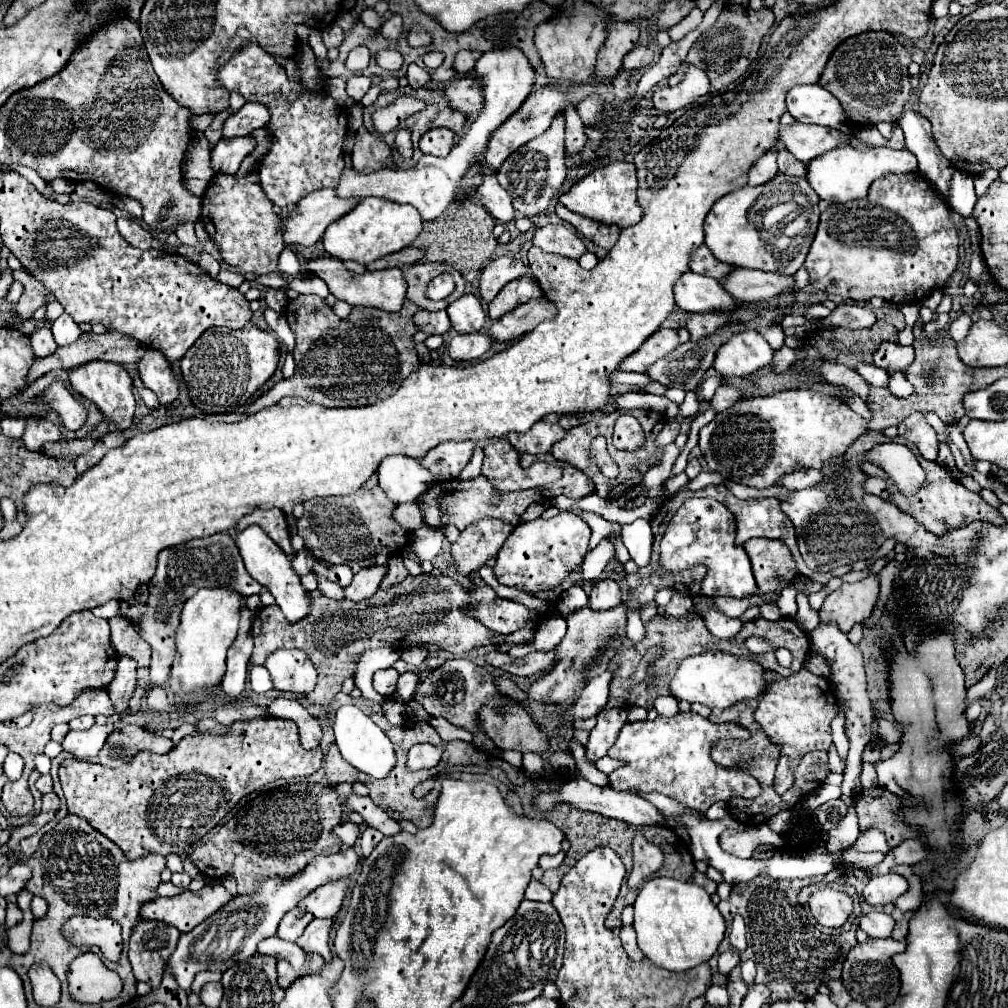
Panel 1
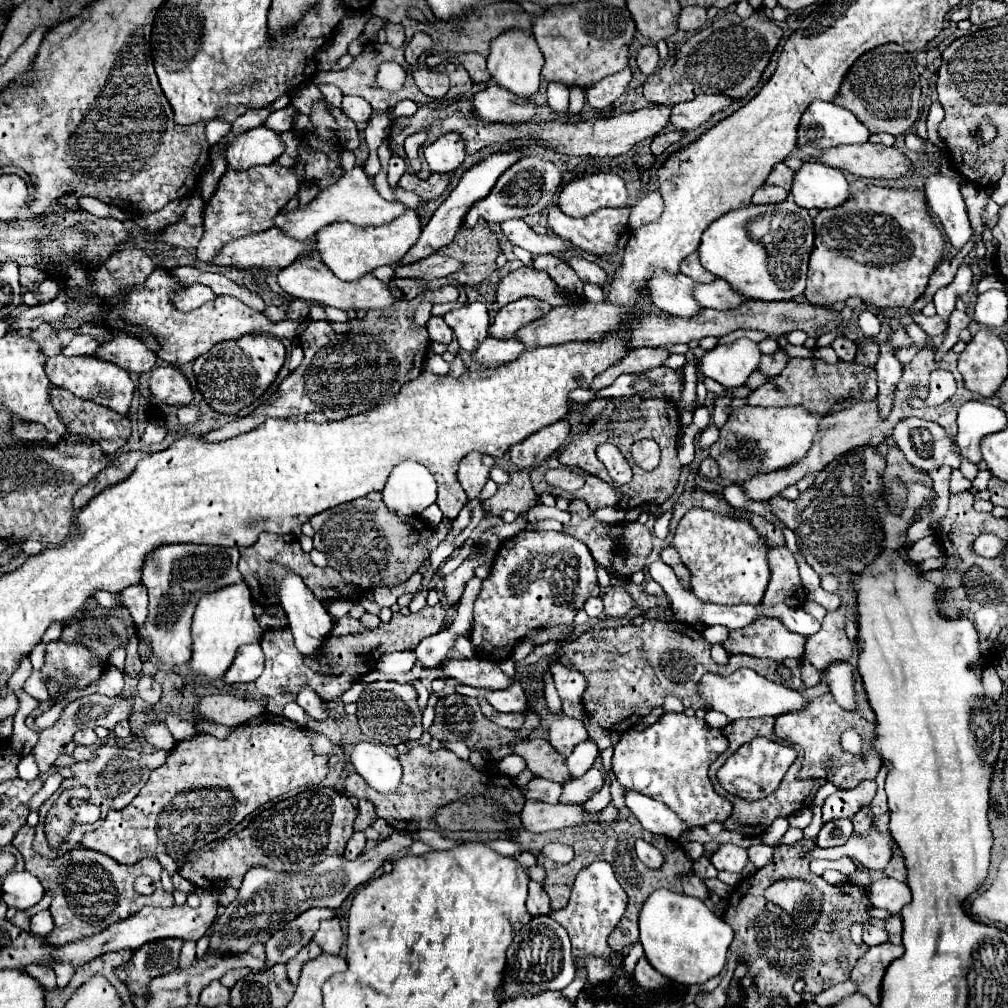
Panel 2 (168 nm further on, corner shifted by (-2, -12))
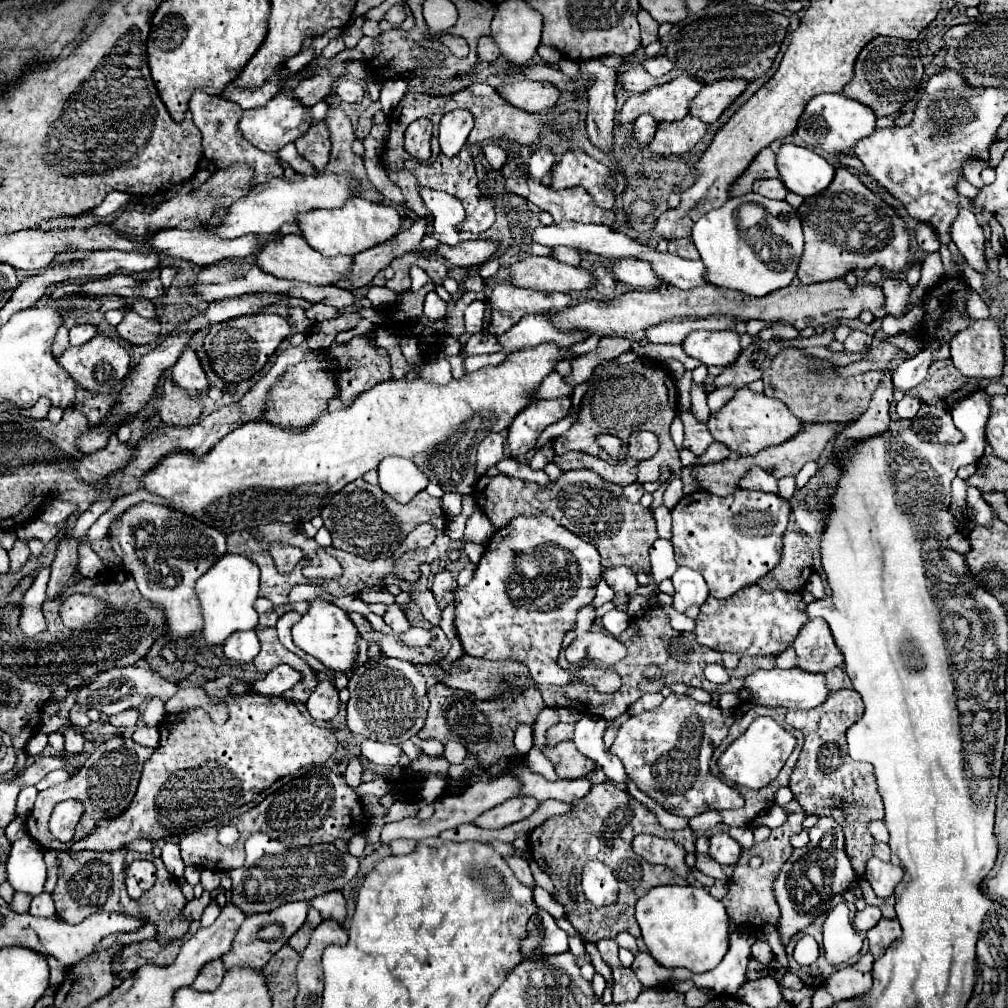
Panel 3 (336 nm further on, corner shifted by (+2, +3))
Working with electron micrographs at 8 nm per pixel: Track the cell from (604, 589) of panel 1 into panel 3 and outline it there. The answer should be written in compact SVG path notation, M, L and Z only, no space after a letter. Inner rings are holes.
M613 567L613 569L607 569L607 571L603 573L603 577L605 577L607 585L609 585L615 593L623 591L623 593L631 595L631 593L637 589L637 585L639 585L637 579L635 579L635 573L633 573L629 567Z

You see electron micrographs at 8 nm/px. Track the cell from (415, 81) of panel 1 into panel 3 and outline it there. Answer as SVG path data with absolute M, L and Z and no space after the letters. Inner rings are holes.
M387 79L383 89L381 89L381 97L379 97L383 113L389 113L401 101L401 97L405 93L407 93L407 81L403 81L403 79Z

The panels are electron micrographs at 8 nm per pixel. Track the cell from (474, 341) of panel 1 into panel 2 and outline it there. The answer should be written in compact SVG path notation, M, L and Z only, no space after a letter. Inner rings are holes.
M487 338L475 352L473 358L479 364L485 366L495 366L495 364L507 364L511 360L517 360L517 356L521 356L521 352L525 350L525 346L521 346L521 342L517 338L509 338L509 340L497 340L497 338Z

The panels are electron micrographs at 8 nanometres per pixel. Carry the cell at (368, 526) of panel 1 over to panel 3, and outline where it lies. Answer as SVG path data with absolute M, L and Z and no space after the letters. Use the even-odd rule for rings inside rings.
M363 479L349 483L343 487L343 491L333 495L331 501L323 507L321 519L333 537L333 547L365 559L389 557L405 539L405 535L421 523L431 523L439 533L445 531L445 513L441 511L441 499L431 497L427 491L421 491L409 503L401 505L393 497L385 495L379 485L369 485Z

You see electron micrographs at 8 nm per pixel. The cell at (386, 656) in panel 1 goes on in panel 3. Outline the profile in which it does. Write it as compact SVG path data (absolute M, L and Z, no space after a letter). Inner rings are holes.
M411 627L409 631L405 633L399 633L399 641L409 645L409 647L423 647L423 645L429 645L433 639L433 635L425 629L419 629L419 627Z

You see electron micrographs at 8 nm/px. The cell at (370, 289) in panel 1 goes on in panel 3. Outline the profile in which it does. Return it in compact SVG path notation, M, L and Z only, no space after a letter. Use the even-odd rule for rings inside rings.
M285 235L281 239L275 239L267 243L257 253L257 265L265 269L267 273L281 277L281 279L297 279L311 285L337 285L343 279L351 277L353 271L353 259L351 257L323 257L317 253L301 235Z

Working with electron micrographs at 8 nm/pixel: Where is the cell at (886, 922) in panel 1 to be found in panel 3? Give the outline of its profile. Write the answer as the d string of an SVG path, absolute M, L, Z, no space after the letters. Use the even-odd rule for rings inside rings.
M867 905L863 911L859 911L857 915L855 915L855 927L859 929L859 931L869 931L871 927L875 927L879 921L881 921L881 911L877 909L877 907L871 907L871 905Z

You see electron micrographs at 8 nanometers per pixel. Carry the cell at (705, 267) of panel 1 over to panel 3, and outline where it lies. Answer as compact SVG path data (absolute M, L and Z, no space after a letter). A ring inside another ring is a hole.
M671 239L669 241L669 253L679 255L683 259L699 259L699 251L695 249L691 239Z

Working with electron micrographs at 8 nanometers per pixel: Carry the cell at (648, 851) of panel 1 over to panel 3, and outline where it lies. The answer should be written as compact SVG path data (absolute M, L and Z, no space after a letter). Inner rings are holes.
M637 835L633 839L633 851L649 863L667 865L685 879L689 875L689 867L685 863L685 849L673 841L657 839L653 835Z

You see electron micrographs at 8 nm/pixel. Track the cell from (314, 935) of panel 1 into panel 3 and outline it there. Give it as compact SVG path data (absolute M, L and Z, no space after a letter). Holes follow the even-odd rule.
M333 891L333 893L325 893L325 895L319 895L311 901L311 905L321 913L321 917L327 921L327 919L333 919L337 923L343 923L347 911L345 911L345 899L341 895L341 891Z

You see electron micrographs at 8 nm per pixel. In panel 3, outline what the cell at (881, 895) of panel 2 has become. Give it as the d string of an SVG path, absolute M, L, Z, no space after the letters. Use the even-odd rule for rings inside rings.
M871 857L867 861L865 879L871 883L877 897L889 897L893 895L895 887L903 881L903 871L893 863L885 863L877 857Z

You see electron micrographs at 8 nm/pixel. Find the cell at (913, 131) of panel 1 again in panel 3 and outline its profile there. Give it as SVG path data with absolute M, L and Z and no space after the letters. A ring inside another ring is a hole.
M961 207L959 215L953 219L951 239L975 271L985 273L989 269L985 263L985 257L983 257L985 235L983 235L983 231L981 231L981 227L969 207Z

